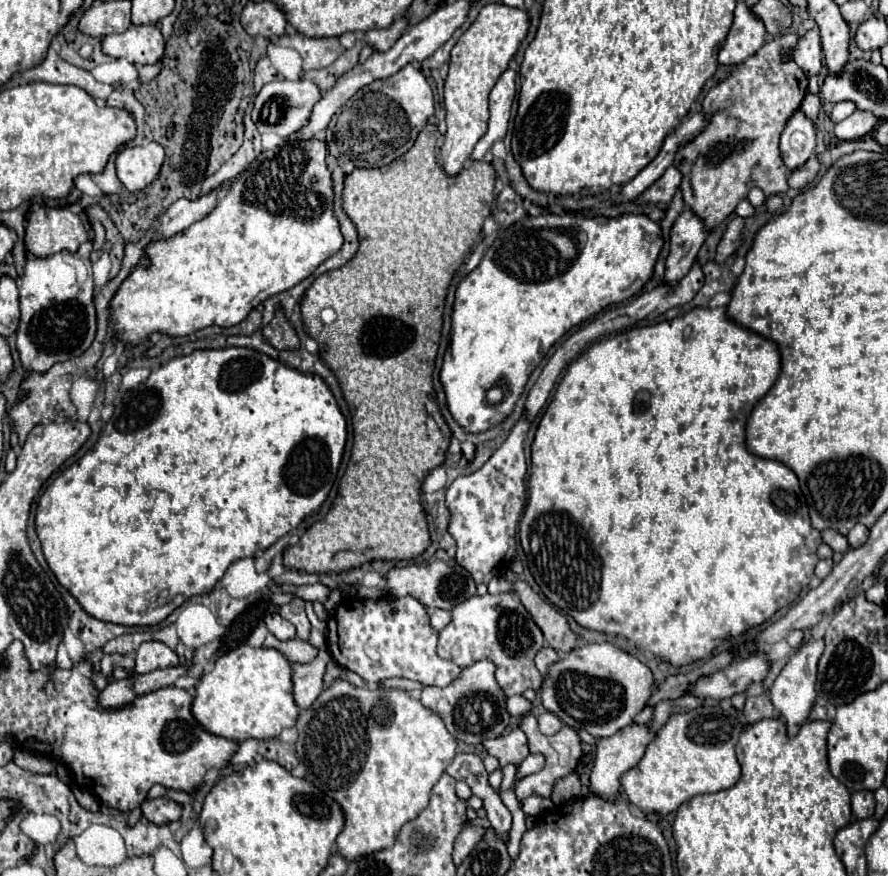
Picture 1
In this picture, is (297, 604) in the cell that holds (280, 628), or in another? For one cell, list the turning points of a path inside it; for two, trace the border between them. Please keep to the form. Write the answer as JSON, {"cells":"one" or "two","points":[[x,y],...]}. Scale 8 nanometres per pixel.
{"cells":"two","points":[[279,613],[284,619],[287,619],[288,621],[290,621],[290,623],[292,623],[292,625],[294,625],[297,631],[297,638]]}

